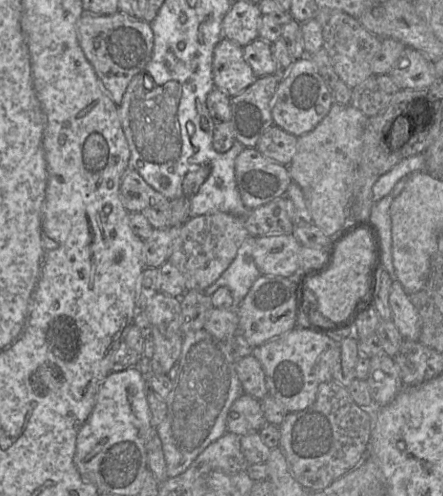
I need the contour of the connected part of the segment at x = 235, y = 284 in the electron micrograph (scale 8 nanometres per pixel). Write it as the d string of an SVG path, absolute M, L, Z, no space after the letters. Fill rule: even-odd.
M248 236L240 248L234 261L222 273L215 283L209 286L206 294L210 296L219 288L227 287L233 298L233 308L241 304L253 283L261 275L253 260L254 238Z

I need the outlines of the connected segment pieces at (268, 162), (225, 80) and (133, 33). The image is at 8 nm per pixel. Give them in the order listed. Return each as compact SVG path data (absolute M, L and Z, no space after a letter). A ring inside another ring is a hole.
M245 147L235 160L235 179L243 204L254 210L282 197L292 183L288 165Z
M221 38L214 48L212 73L215 88L229 97L240 94L257 79L243 57L243 48L227 38Z
M120 11L110 15L84 13L77 24L77 37L103 88L119 106L128 84L145 68L152 56L154 36L150 24Z

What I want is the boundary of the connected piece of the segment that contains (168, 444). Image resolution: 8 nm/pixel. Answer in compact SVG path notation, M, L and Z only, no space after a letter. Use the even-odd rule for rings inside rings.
M205 329L184 334L181 354L167 374L173 382L173 390L166 401L167 415L156 427L162 442L168 478L176 477L186 471L199 454L227 433L226 420L229 409L234 401L244 394L236 373L235 361L228 350L227 341L215 338Z

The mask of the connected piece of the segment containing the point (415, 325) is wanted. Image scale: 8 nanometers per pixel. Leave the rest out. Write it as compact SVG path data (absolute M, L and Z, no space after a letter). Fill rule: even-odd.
M392 280L389 303L392 321L405 339L417 341L421 332L421 320L418 311L410 301L409 295L398 280Z

